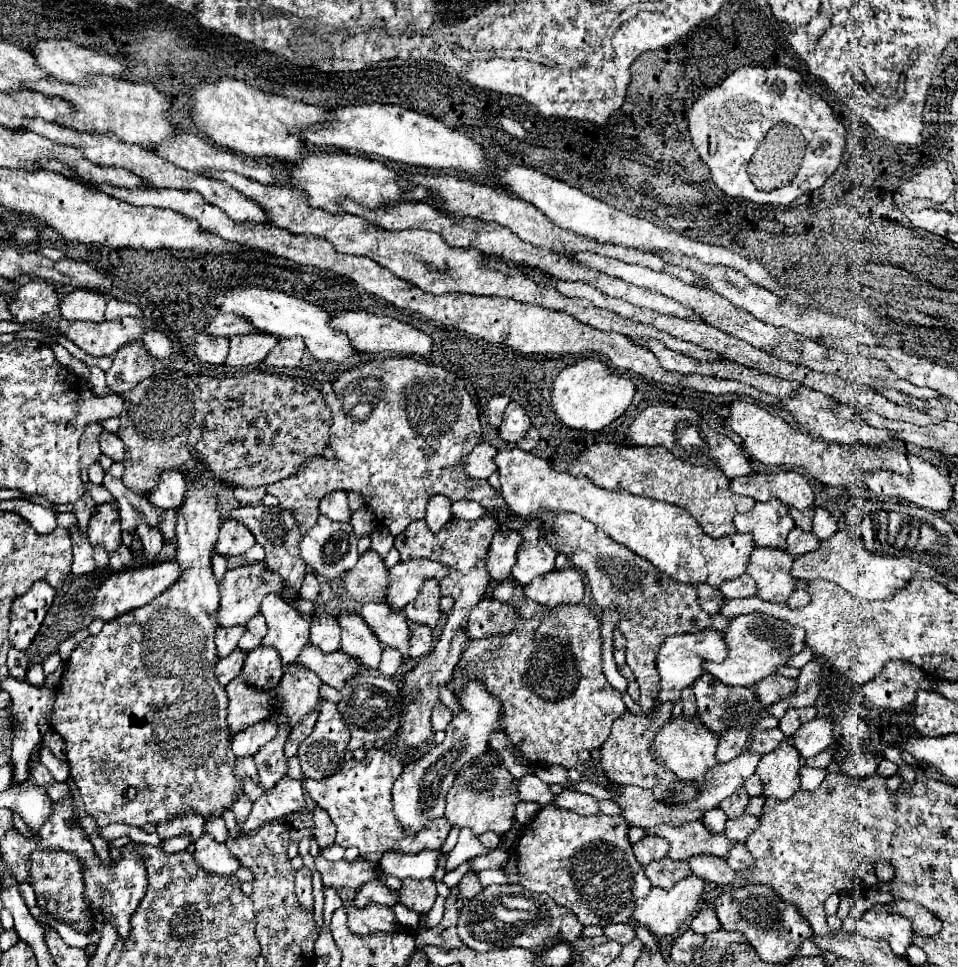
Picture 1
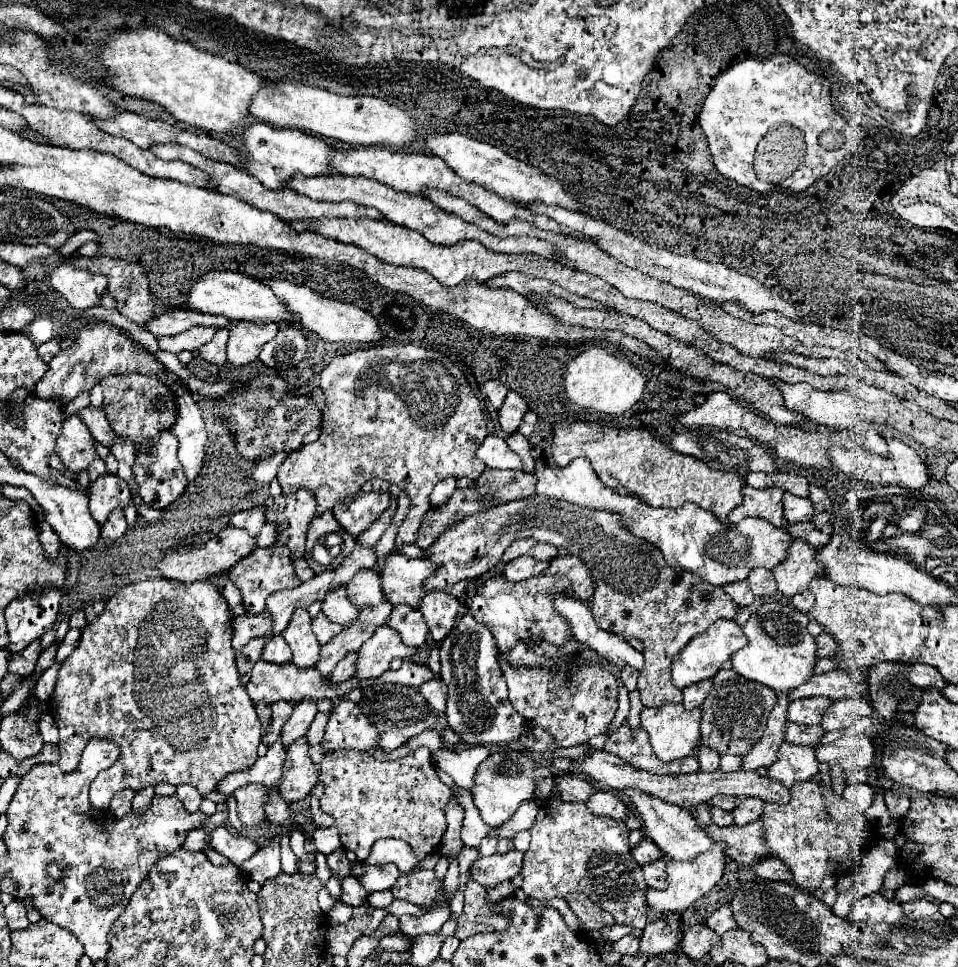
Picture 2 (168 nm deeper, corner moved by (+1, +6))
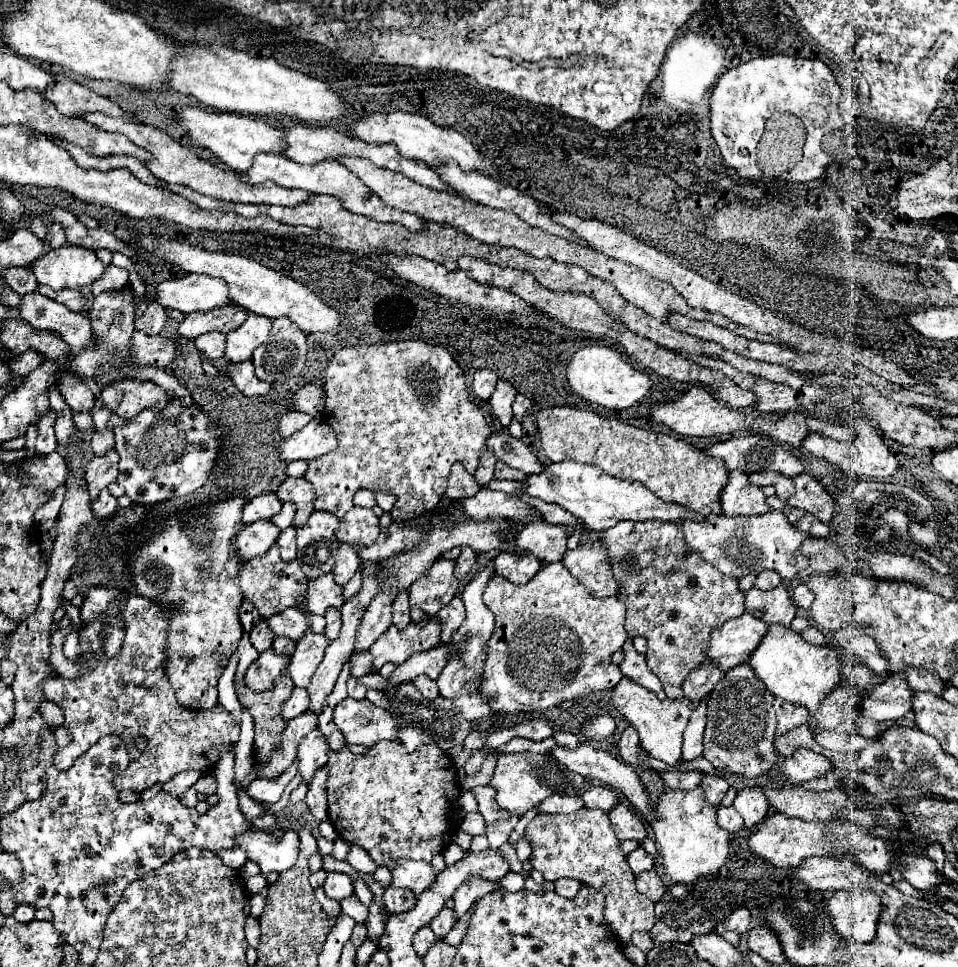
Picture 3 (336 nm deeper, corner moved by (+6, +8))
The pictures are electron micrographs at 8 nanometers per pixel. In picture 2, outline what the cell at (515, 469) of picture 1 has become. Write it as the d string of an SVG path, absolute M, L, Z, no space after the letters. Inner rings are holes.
M575 458L575 462L567 466L549 466L545 462L537 462L533 470L537 478L537 494L573 502L591 510L609 510L619 516L623 526L653 544L661 550L665 562L671 568L689 570L699 574L705 582L713 586L723 586L729 582L745 580L751 568L763 566L773 568L787 556L787 546L793 540L785 528L775 528L763 518L745 518L739 524L725 526L711 512L695 506L683 504L681 508L653 508L639 498L629 494L619 494L617 490L605 486L599 476L591 470L587 458Z

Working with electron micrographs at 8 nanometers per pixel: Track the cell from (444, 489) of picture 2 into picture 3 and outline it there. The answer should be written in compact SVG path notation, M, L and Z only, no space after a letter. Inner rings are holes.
M454 464L450 478L448 478L446 498L448 500L462 500L466 496L474 496L474 492L478 492L478 490L482 490L482 486L476 482L476 478L472 474L468 474L462 464Z

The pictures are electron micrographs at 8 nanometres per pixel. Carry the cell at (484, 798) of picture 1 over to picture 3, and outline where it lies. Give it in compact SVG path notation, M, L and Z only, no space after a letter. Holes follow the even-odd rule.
M518 752L518 754L504 754L494 770L492 786L496 788L496 802L500 808L506 808L512 814L524 814L526 810L538 806L544 798L562 794L562 796L580 796L584 790L584 778L576 772L570 772L564 764L558 764L550 754L532 754L532 752Z

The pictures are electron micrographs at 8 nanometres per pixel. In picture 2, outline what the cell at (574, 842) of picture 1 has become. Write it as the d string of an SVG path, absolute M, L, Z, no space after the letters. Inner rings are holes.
M559 798L547 800L531 826L531 844L525 850L521 868L521 890L535 900L565 898L569 892L583 892L591 902L611 912L617 924L643 930L647 924L643 896L647 882L641 866L633 860L627 836L629 830L625 822L591 814L579 802L561 802Z

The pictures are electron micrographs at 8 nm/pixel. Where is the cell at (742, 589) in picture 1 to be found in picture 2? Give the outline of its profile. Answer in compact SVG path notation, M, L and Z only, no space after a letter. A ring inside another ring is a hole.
M767 568L751 570L751 574L747 576L747 582L751 586L751 592L757 598L767 598L767 596L775 594L775 580L771 576L771 570L767 570Z

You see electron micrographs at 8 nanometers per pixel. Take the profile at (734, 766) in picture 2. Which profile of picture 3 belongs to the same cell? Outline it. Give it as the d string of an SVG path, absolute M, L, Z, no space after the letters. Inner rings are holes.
M702 786L694 790L666 790L656 802L652 802L652 806L656 816L650 826L666 878L680 884L692 884L702 874L716 874L728 858L730 834L718 828L716 806L706 802Z

